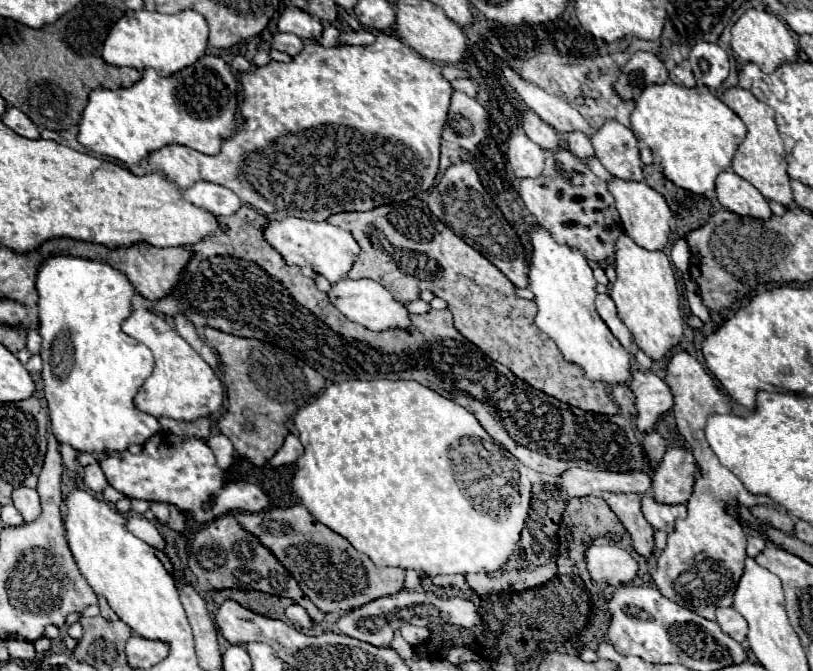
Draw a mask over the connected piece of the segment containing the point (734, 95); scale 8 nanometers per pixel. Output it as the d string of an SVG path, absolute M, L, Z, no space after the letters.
M731 88L725 90L723 94L723 102L743 120L743 124L747 126L747 136L743 140L743 144L737 148L735 158L733 158L733 172L737 176L741 176L743 180L751 182L769 202L779 202L785 208L793 206L793 192L791 192L791 178L787 174L787 160L785 160L785 148L783 148L783 140L777 132L777 124L775 124L775 112L759 102L749 90L743 88Z

